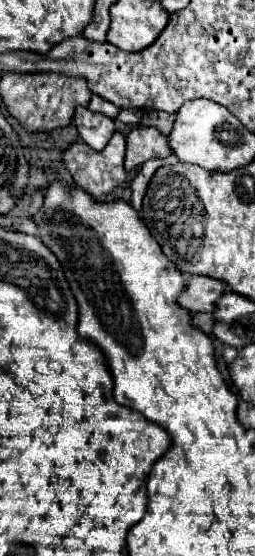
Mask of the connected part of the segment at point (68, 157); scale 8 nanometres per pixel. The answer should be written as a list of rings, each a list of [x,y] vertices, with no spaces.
[[[116,130],[104,150],[100,150],[100,152],[90,150],[90,146],[86,146],[86,142],[76,140],[74,146],[70,146],[62,152],[62,160],[66,162],[66,168],[78,186],[82,186],[92,198],[102,198],[102,196],[110,194],[116,186],[124,186],[128,180],[128,174],[124,170],[124,146],[126,146],[124,134],[120,130]]]

